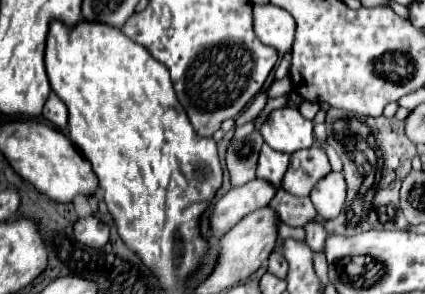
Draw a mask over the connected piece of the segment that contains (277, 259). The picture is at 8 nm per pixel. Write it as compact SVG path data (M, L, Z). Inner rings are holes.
M273 252L273 254L271 254L267 270L269 270L273 276L277 276L277 278L285 278L285 276L287 276L287 272L289 272L285 258L283 258L281 254L277 254L277 252Z

